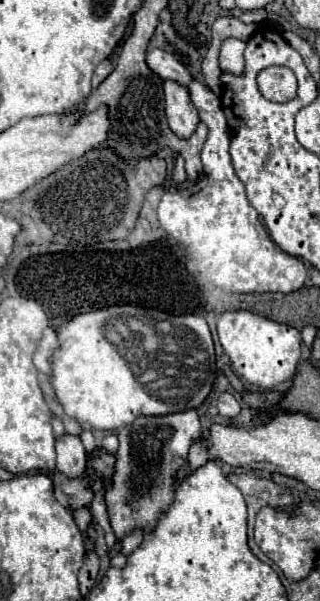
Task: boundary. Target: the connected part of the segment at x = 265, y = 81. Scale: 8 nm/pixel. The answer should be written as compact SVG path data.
M287 67L259 71L257 85L263 97L277 101L277 103L285 103L293 99L293 95L297 93L297 79L293 71L289 71Z

